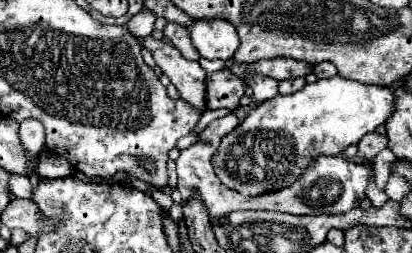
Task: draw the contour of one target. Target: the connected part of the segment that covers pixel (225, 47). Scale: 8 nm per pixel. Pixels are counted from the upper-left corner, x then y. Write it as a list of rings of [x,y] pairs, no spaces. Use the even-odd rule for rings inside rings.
[[[195,20],[189,28],[193,46],[199,50],[199,54],[207,60],[225,60],[229,62],[237,48],[239,48],[239,36],[235,28],[229,22],[223,20]]]

